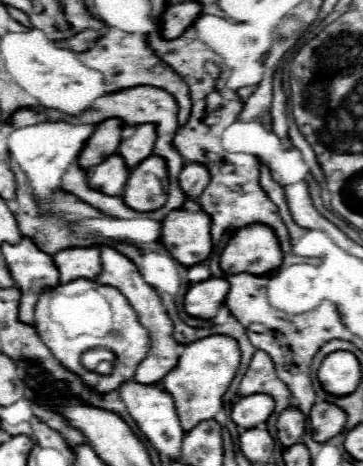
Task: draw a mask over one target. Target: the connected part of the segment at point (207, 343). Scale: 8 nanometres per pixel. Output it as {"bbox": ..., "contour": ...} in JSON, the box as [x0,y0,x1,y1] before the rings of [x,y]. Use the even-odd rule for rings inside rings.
{"bbox":[163,335,241,431],"contour":[[[209,335],[183,347],[179,363],[163,379],[163,389],[169,391],[171,397],[175,399],[183,431],[193,429],[197,423],[205,419],[215,419],[215,415],[223,407],[223,395],[227,393],[239,367],[239,359],[241,359],[239,343],[227,335]]]}

